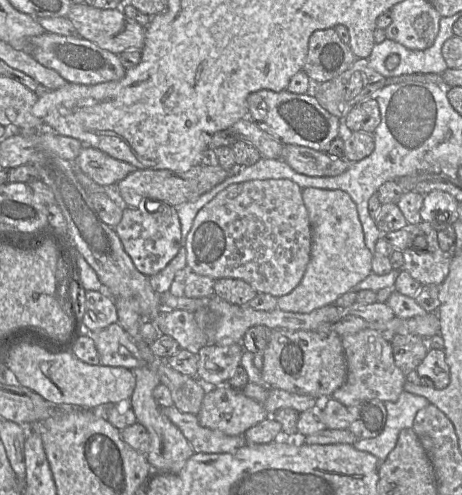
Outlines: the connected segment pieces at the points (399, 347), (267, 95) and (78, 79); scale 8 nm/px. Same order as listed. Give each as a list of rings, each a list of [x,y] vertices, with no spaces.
[[[395,334],[391,346],[395,364],[404,374],[415,370],[429,350],[427,341],[414,334]]]
[[[262,89],[247,98],[248,115],[261,130],[283,144],[306,146],[326,152],[331,142],[340,136],[341,120],[323,108],[312,93],[296,94]]]
[[[45,31],[43,34],[29,39],[25,52],[29,53],[44,67],[56,71],[68,83],[95,85],[118,81],[126,73],[118,55],[102,49],[78,35],[62,36]]]

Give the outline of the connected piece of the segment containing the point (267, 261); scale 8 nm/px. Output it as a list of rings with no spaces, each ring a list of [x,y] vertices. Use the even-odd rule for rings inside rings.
[[[290,179],[250,180],[229,185],[202,207],[195,216],[184,246],[186,249],[187,266],[195,273],[208,276],[213,280],[219,278],[242,279],[251,285],[258,293],[268,293],[276,298],[290,293],[302,280],[310,259],[311,251],[311,225],[307,209],[302,200],[301,191],[300,186]]]

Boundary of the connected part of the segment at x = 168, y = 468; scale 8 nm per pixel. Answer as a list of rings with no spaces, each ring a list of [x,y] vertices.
[[[148,365],[131,370],[136,379],[135,389],[129,399],[138,423],[143,425],[151,437],[151,445],[146,455],[153,472],[178,472],[185,462],[195,453],[179,428],[163,413],[153,396],[153,391],[160,384],[158,374]]]

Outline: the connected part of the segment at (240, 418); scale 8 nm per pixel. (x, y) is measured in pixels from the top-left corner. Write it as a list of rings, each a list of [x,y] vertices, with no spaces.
[[[219,385],[206,390],[197,418],[203,427],[218,430],[226,435],[238,436],[244,435],[246,430],[269,416],[261,403],[247,397],[241,389]]]

